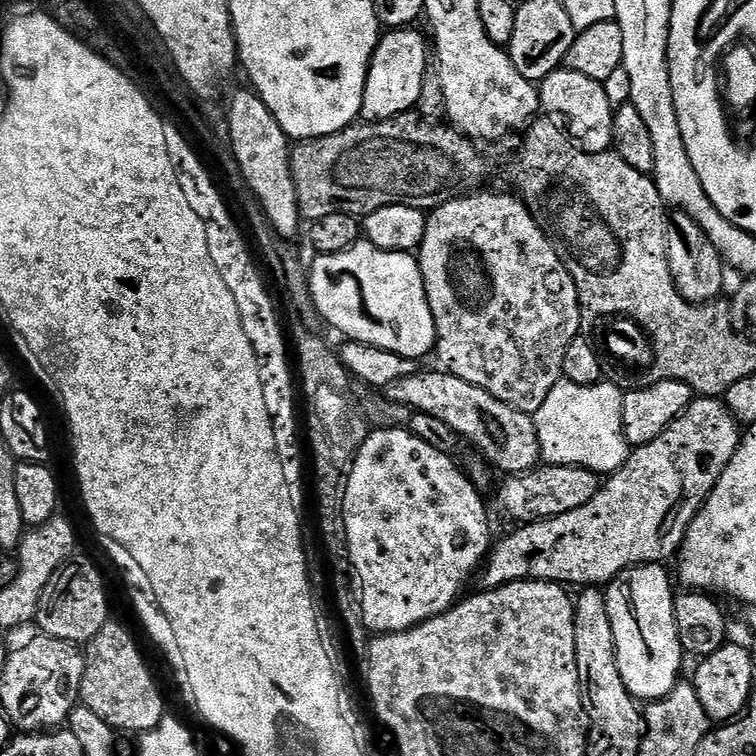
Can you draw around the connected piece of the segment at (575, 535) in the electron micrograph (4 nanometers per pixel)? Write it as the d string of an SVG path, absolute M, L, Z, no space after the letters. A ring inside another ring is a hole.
M701 396L693 399L688 408L675 422L668 427L665 432L658 434L658 438L654 438L654 442L639 445L629 455L628 461L617 472L611 473L601 483L600 489L594 494L594 498L590 498L590 502L586 502L586 506L582 506L578 510L570 510L566 514L558 514L549 520L536 520L532 524L526 524L517 527L517 532L512 532L509 536L504 536L495 541L491 545L490 551L482 565L482 573L484 572L485 589L491 590L501 588L507 584L513 584L519 580L549 580L552 584L562 584L565 586L573 586L572 584L580 584L579 586L604 586L618 574L622 574L627 568L637 568L639 564L664 564L668 559L675 557L680 551L680 547L684 545L684 539L688 533L688 528L692 524L692 520L700 513L704 503L708 501L708 495L714 490L716 483L734 458L734 454L738 450L742 439L742 425L739 420L733 416L728 405L723 399L713 398L711 396Z

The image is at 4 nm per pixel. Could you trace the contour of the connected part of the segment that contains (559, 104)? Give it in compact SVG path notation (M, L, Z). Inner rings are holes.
M561 66L539 81L538 91L543 115L549 120L559 121L566 129L568 139L577 148L584 152L606 152L613 147L614 107L610 104L601 81L586 78L586 74L578 74L572 68Z

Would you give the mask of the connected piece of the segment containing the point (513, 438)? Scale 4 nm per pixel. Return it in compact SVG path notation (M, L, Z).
M418 370L413 376L396 380L386 389L387 399L407 405L413 413L425 412L446 422L467 443L469 440L478 451L484 452L485 458L504 474L531 472L541 463L536 421L529 413L506 406L494 394L462 378L440 372Z

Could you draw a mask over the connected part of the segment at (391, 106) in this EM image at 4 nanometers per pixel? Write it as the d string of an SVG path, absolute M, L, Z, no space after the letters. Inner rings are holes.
M411 27L388 30L377 39L372 61L368 63L368 77L360 107L360 116L365 121L388 120L415 109L424 77L430 72L430 44L412 31L416 30Z

